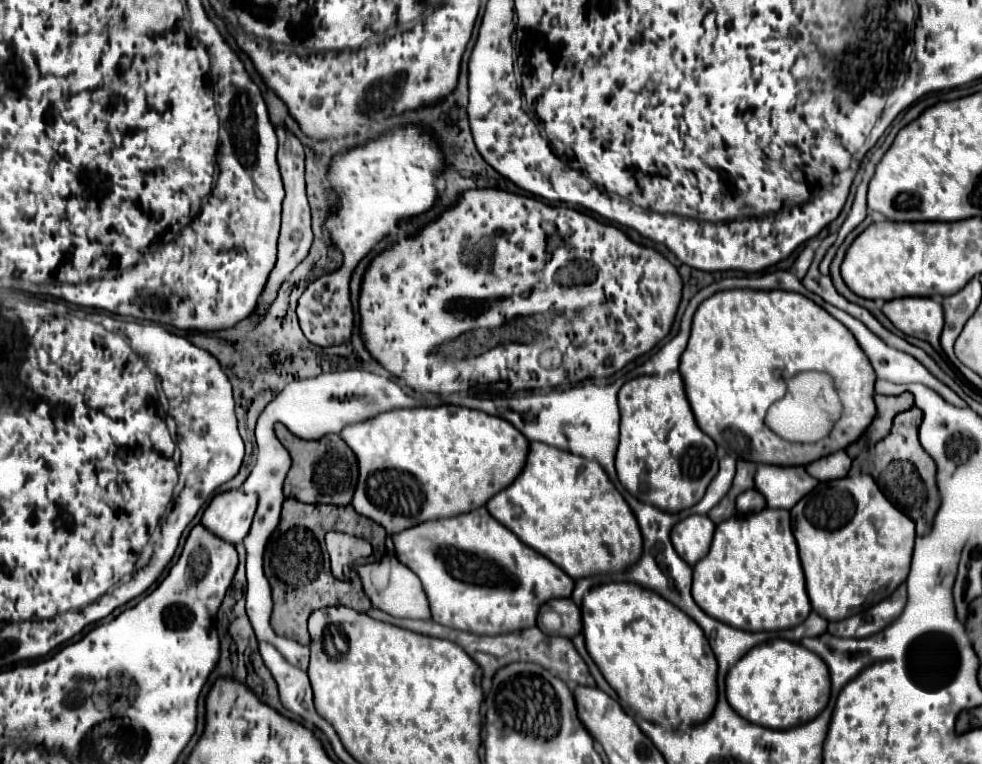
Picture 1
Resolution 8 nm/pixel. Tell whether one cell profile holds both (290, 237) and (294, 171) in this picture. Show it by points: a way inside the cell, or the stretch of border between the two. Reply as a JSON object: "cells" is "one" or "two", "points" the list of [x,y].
{"cells":"one","points":[[295,205]]}

